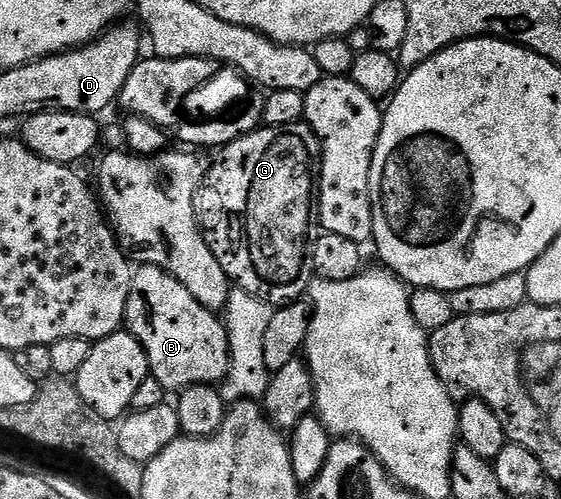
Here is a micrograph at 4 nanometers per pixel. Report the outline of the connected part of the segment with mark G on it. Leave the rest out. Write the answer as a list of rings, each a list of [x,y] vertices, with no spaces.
[[[299,122],[292,126],[280,126],[279,128],[267,128],[260,126],[254,132],[249,132],[247,136],[241,136],[238,140],[233,140],[231,144],[225,145],[221,149],[222,157],[215,164],[209,165],[205,178],[198,185],[198,192],[194,195],[194,214],[198,218],[198,226],[202,229],[216,262],[224,270],[224,274],[230,279],[231,285],[236,288],[243,288],[248,294],[260,298],[267,306],[285,306],[297,301],[298,296],[307,291],[308,284],[304,279],[298,280],[302,276],[302,263],[305,265],[308,260],[308,240],[306,235],[310,232],[310,220],[312,224],[312,201],[316,196],[316,162],[322,159],[322,149],[318,146],[316,134],[305,122]]]

